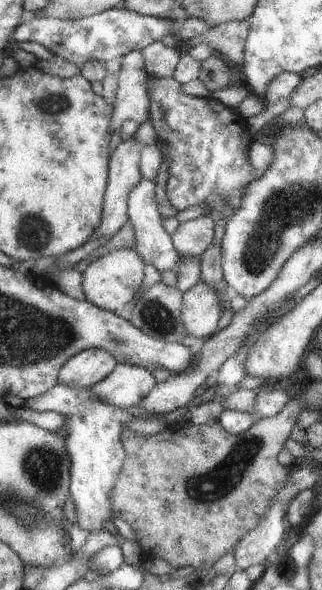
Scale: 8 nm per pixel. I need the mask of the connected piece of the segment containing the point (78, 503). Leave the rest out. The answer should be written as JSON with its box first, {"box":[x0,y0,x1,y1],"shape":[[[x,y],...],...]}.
{"box":[23,384,135,535],"shape":[[[57,384],[47,393],[41,393],[39,397],[24,400],[23,407],[38,412],[55,411],[64,418],[61,427],[65,427],[66,435],[63,441],[69,456],[68,499],[73,501],[75,507],[75,523],[77,523],[75,528],[80,535],[99,531],[103,524],[113,517],[110,491],[125,459],[121,445],[121,431],[125,429],[123,425],[135,416],[127,409],[115,409],[111,405],[93,399],[87,393],[87,387],[75,389]]]}

